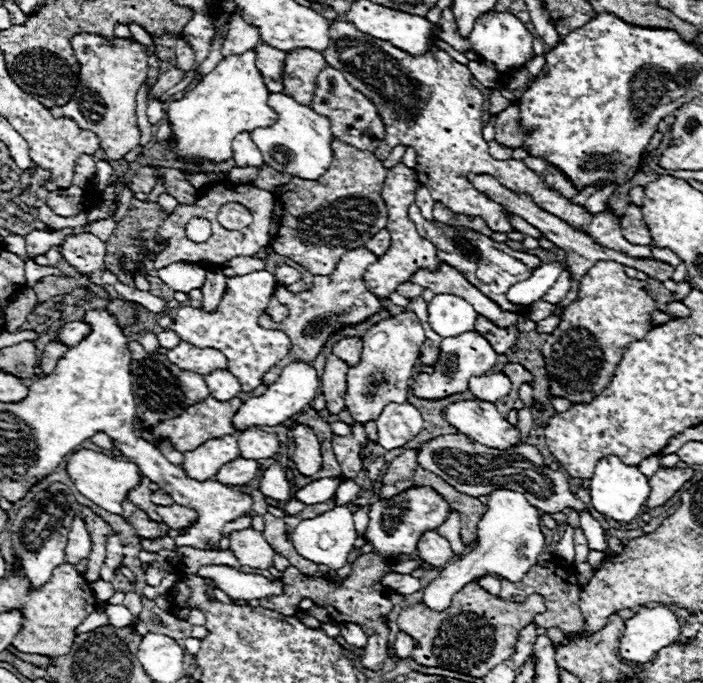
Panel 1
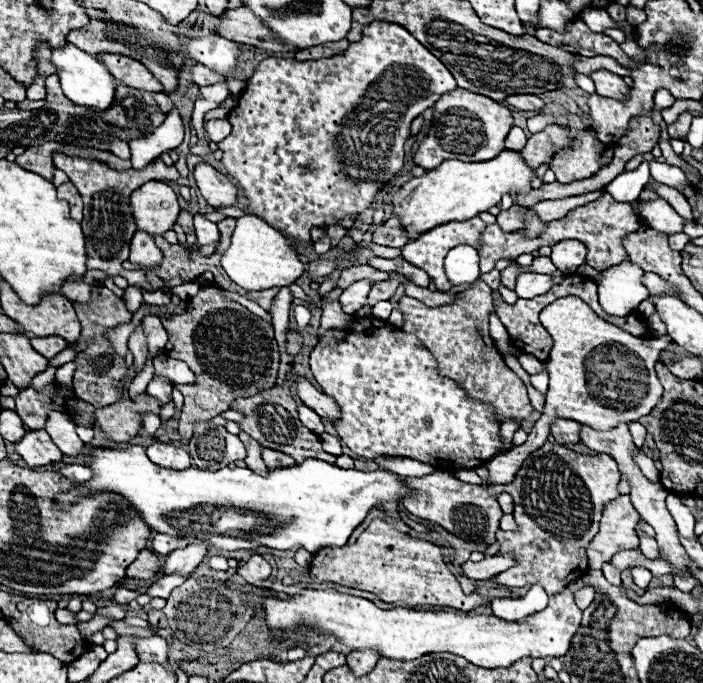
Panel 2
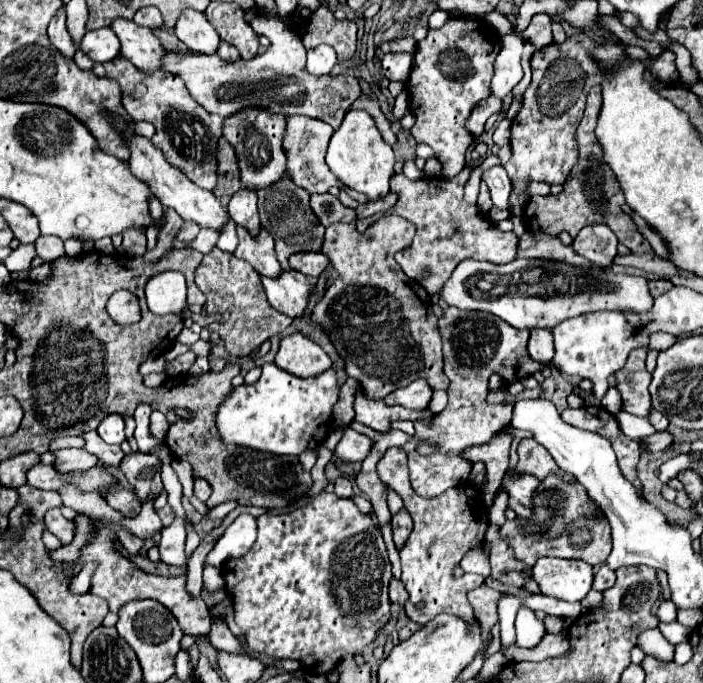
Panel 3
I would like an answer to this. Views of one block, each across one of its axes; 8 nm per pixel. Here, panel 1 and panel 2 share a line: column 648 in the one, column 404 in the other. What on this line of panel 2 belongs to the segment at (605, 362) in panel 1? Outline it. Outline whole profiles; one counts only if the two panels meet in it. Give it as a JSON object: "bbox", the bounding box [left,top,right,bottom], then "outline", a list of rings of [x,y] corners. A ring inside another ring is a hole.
{"bbox":[398,282,532,420],"outline":[[[478,282],[460,292],[454,304],[428,308],[414,298],[400,298],[398,308],[404,312],[404,324],[400,330],[414,334],[436,358],[438,372],[456,380],[472,398],[488,402],[496,408],[498,420],[510,418],[528,418],[532,414],[532,406],[526,394],[524,382],[504,364],[498,354],[490,334],[488,334],[488,314],[494,312],[492,290],[486,282]]]}

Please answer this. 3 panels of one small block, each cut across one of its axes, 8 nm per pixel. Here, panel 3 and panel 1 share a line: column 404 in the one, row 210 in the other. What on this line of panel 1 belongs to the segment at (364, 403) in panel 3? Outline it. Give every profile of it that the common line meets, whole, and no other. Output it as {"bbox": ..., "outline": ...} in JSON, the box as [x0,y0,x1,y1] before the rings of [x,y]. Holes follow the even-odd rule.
{"bbox":[408,204,542,314],"outline":[[[412,204],[408,208],[408,212],[410,212],[412,222],[418,228],[418,234],[428,238],[430,242],[436,242],[438,258],[442,258],[442,262],[446,262],[450,266],[456,266],[456,270],[460,274],[464,274],[464,278],[468,278],[468,282],[472,282],[472,286],[476,286],[484,296],[488,296],[492,302],[496,302],[504,312],[516,312],[516,314],[526,312],[522,306],[512,304],[506,298],[506,292],[514,284],[518,284],[522,280],[528,280],[532,276],[532,272],[542,264],[540,258],[536,258],[532,254],[526,254],[526,252],[520,252],[520,250],[512,250],[504,242],[494,242],[492,238],[488,238],[488,236],[484,236],[476,230],[464,228],[464,226],[458,228],[458,232],[456,232],[454,226],[448,226],[448,224],[442,224],[442,222],[430,222],[430,220],[422,218],[416,204]]]}

